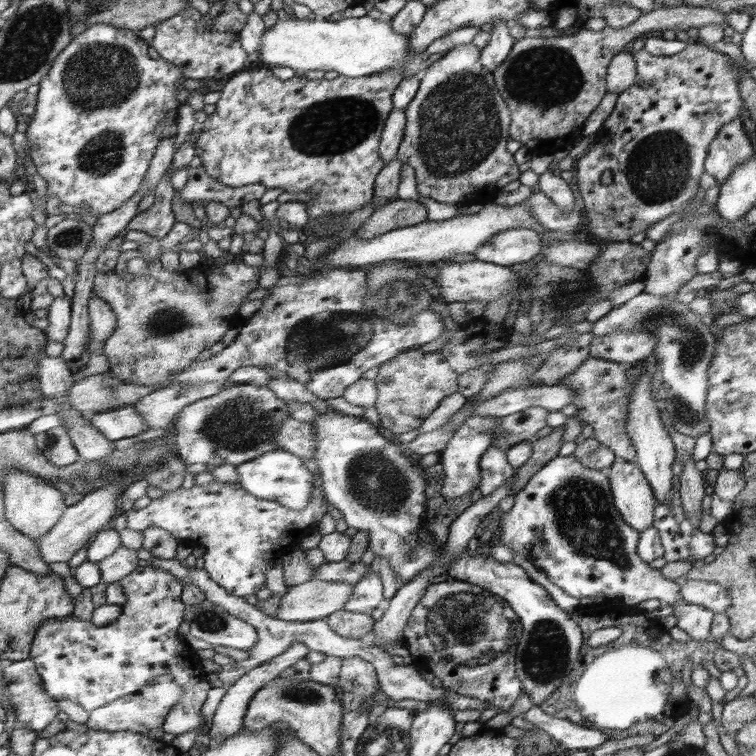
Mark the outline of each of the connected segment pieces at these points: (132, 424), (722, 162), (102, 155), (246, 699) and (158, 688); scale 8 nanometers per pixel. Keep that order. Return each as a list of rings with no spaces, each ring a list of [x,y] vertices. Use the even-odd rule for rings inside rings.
[[[132,404],[102,414],[94,413],[89,422],[110,441],[132,438],[146,431],[146,419]]]
[[[738,116],[731,123],[724,125],[723,130],[716,135],[715,142],[711,144],[711,152],[707,158],[707,173],[716,178],[718,185],[722,185],[730,177],[736,165],[744,163],[755,153],[752,142],[748,137],[749,133],[745,129],[747,129],[746,125],[743,124],[742,118]]]
[[[96,24],[95,26],[90,26],[82,34],[78,34],[75,38],[70,42],[61,52],[52,60],[52,66],[50,66],[50,70],[48,70],[48,74],[38,82],[40,87],[40,92],[36,96],[34,96],[34,103],[36,104],[36,112],[32,115],[32,120],[28,124],[26,132],[24,132],[27,136],[28,146],[30,149],[30,155],[32,157],[32,161],[36,166],[36,170],[47,183],[47,198],[57,196],[61,202],[64,204],[68,204],[68,206],[74,206],[74,208],[84,208],[84,210],[94,210],[94,212],[98,212],[98,214],[106,214],[108,212],[114,212],[118,208],[122,207],[124,203],[128,203],[128,200],[132,199],[132,196],[136,195],[136,192],[140,191],[140,184],[143,184],[142,180],[145,180],[144,176],[147,176],[146,170],[148,170],[148,166],[151,166],[151,160],[154,158],[154,148],[159,148],[160,142],[163,142],[164,139],[168,139],[168,135],[176,136],[178,132],[178,128],[176,128],[176,112],[178,112],[178,100],[176,100],[176,94],[174,94],[174,90],[176,90],[176,86],[180,86],[182,90],[182,84],[184,84],[184,80],[186,76],[184,76],[184,72],[180,72],[180,68],[176,66],[176,64],[172,64],[172,62],[168,62],[168,60],[160,59],[154,60],[154,58],[150,58],[148,56],[148,43],[140,36],[138,36],[137,32],[130,31],[130,30],[123,30],[122,28],[112,30],[112,27],[108,24]],[[168,118],[172,118],[172,128],[162,128],[162,122],[164,120],[168,120]]]
[[[292,643],[292,646],[288,647],[286,651],[282,652],[278,656],[271,658],[270,660],[262,663],[260,666],[253,668],[252,670],[244,673],[232,686],[226,694],[222,697],[218,708],[214,714],[214,718],[211,720],[208,728],[208,736],[212,742],[218,737],[231,737],[232,735],[238,734],[243,727],[243,719],[245,716],[246,709],[248,709],[248,703],[250,703],[250,699],[254,696],[254,693],[260,689],[260,687],[264,687],[264,684],[268,683],[272,679],[276,677],[280,677],[282,671],[288,666],[292,666],[294,662],[298,662],[298,660],[302,660],[309,653],[308,647],[304,645],[304,643]]]
[[[170,674],[156,676],[152,684],[148,684],[140,691],[90,711],[85,725],[90,730],[147,733],[152,728],[163,727],[168,711],[176,706],[176,701],[182,697],[182,693],[184,690],[180,688],[180,684],[172,680]]]

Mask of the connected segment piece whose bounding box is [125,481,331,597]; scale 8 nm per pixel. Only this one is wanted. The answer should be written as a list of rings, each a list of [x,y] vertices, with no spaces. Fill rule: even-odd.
[[[213,481],[190,490],[178,488],[152,500],[142,510],[125,512],[128,528],[135,531],[156,527],[167,530],[180,542],[203,546],[203,570],[228,593],[244,597],[266,587],[266,570],[272,560],[298,547],[304,536],[317,531],[317,526],[330,510],[321,488],[311,494],[309,504],[301,510],[289,510],[274,500],[259,500],[242,488],[239,482]]]

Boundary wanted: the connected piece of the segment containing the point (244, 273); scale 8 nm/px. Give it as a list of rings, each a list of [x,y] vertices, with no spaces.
[[[176,221],[172,230],[163,238],[155,238],[150,234],[142,231],[129,230],[126,241],[134,240],[140,243],[138,251],[144,252],[148,258],[148,273],[140,274],[140,276],[128,273],[116,273],[116,271],[103,273],[97,272],[94,276],[94,286],[91,295],[98,295],[100,299],[104,299],[106,303],[111,305],[118,317],[118,326],[116,330],[106,341],[104,341],[104,355],[109,361],[109,370],[126,384],[138,384],[138,386],[148,386],[148,388],[162,388],[168,384],[168,380],[172,380],[174,376],[180,375],[184,368],[191,366],[196,361],[192,356],[198,356],[202,350],[214,346],[216,342],[221,342],[220,338],[224,336],[224,332],[232,326],[230,320],[234,320],[238,316],[238,308],[242,306],[246,294],[250,294],[252,290],[259,287],[259,281],[263,280],[260,268],[249,266],[244,261],[236,262],[228,260],[222,263],[222,272],[216,272],[214,268],[208,268],[208,274],[204,274],[206,270],[168,270],[160,261],[160,252],[172,250],[182,242],[182,239],[188,234],[195,233],[193,228],[184,223]]]

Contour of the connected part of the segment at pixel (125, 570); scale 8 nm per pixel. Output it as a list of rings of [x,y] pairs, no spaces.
[[[120,545],[107,559],[100,561],[105,583],[120,582],[142,564],[135,550]]]

